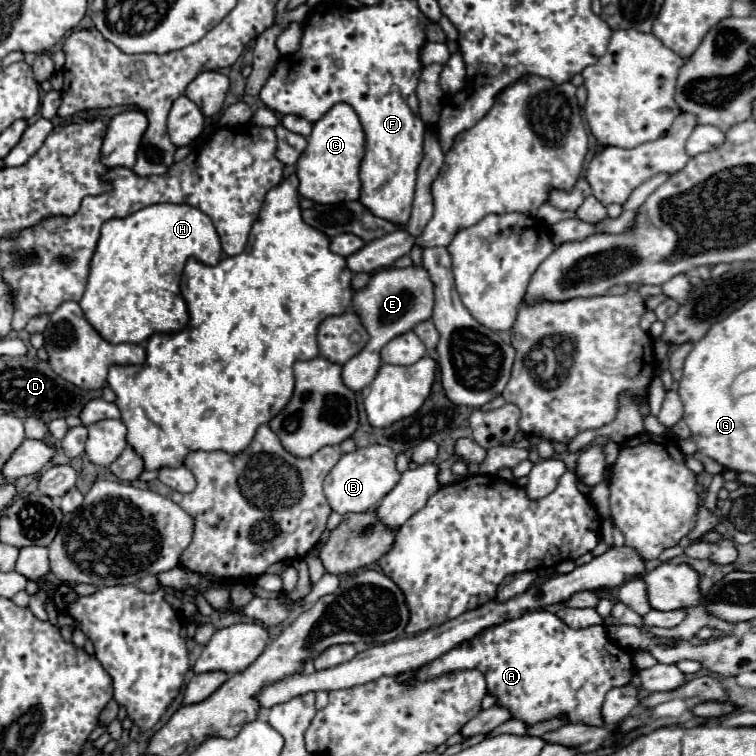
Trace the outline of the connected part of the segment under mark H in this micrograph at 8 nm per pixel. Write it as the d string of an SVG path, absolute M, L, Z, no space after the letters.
M150 204L138 212L128 214L126 218L112 218L102 226L102 236L98 240L86 292L80 300L80 306L88 322L98 330L98 334L112 342L134 342L142 344L150 336L160 332L180 332L188 326L190 316L184 298L180 296L180 276L184 262L188 258L200 258L200 262L214 266L222 256L220 236L212 220L188 204Z

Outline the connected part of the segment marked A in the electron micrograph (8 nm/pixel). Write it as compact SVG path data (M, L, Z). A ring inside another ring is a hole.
M532 610L516 620L508 620L500 626L492 626L492 630L484 630L484 634L462 642L460 646L456 646L456 650L450 650L436 662L430 662L428 666L416 670L416 678L430 680L464 668L480 670L486 676L488 692L498 696L498 704L508 706L508 710L512 710L512 718L520 718L528 726L560 714L568 714L570 722L592 722L592 726L604 726L604 722L600 722L600 706L606 692L630 684L634 674L632 652L622 652L622 648L612 644L606 636L604 626L588 626L576 630L566 626L556 614L546 610Z

